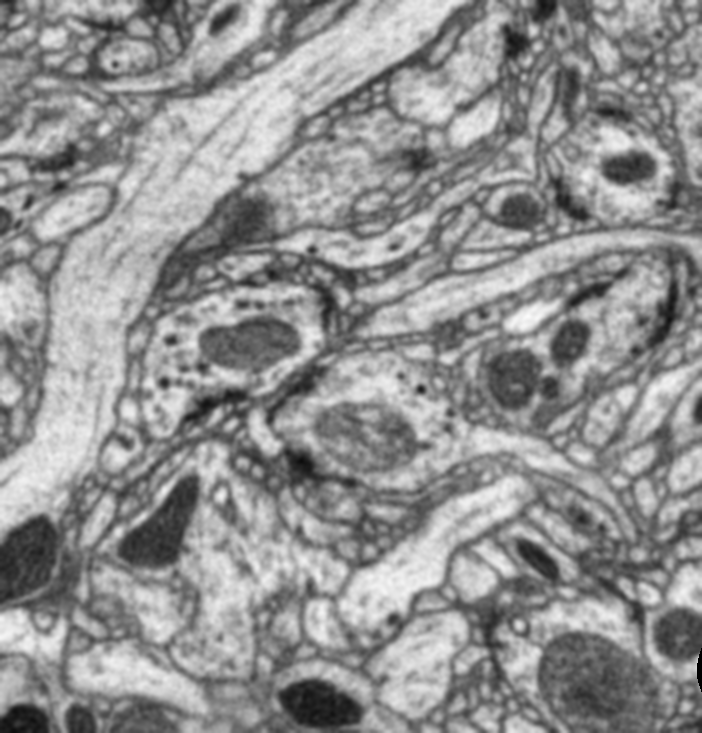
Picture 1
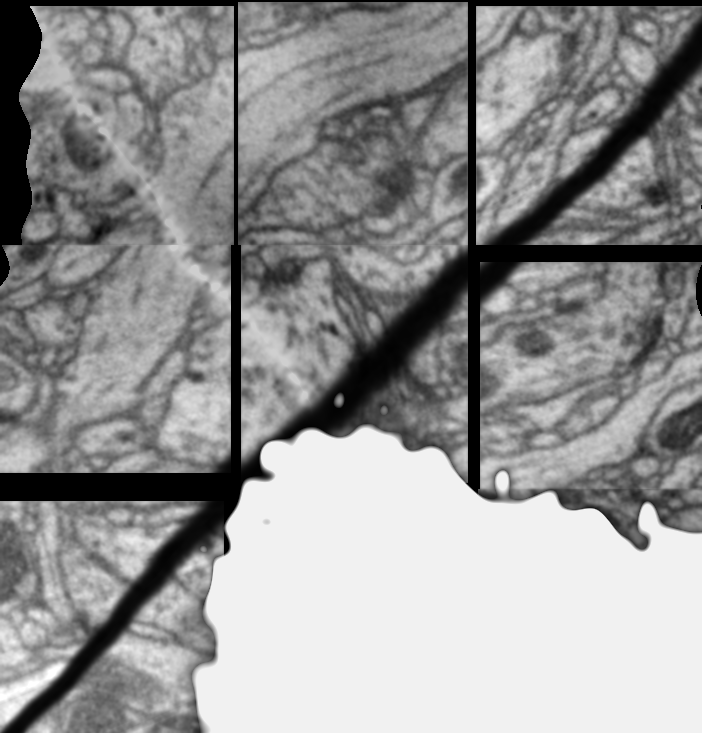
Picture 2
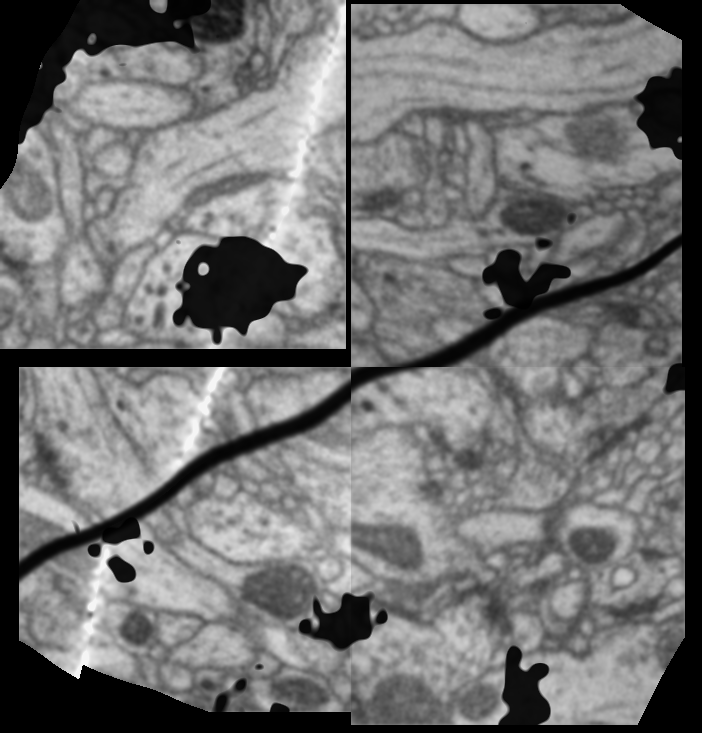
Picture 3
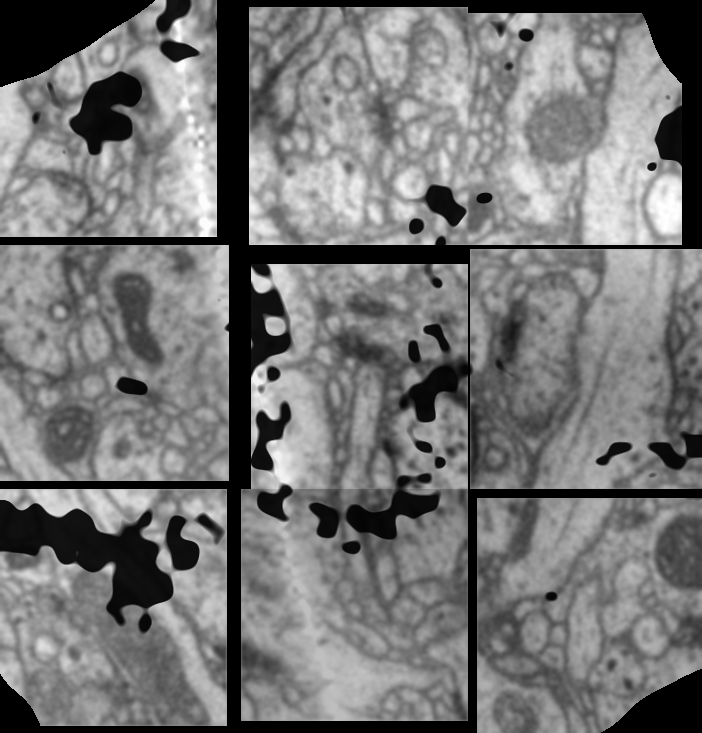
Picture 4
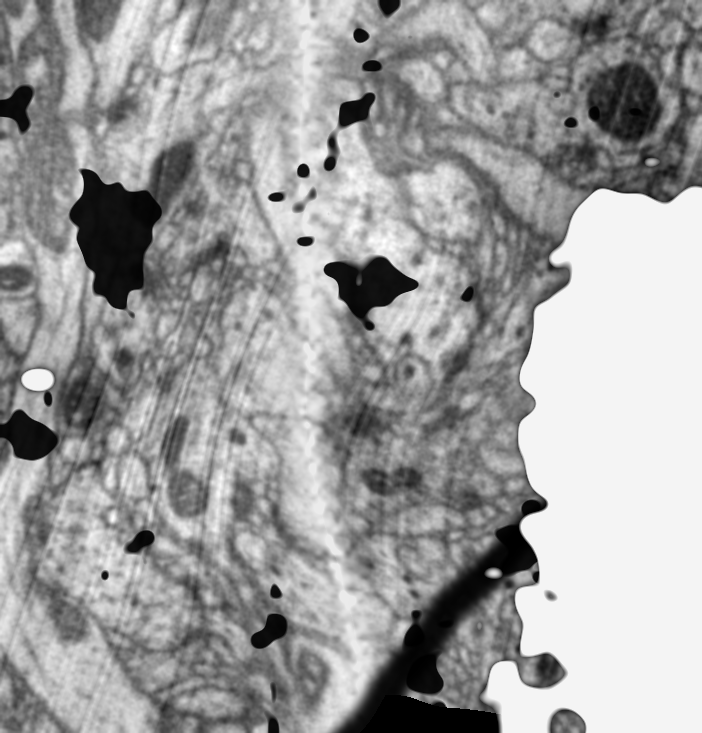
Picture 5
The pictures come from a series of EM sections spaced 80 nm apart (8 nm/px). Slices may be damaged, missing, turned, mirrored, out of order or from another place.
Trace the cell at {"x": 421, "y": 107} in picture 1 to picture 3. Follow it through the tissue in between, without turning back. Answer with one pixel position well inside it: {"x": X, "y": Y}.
{"x": 613, "y": 150}

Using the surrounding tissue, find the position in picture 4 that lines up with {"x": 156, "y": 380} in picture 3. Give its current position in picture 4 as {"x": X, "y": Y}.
{"x": 341, "y": 568}

